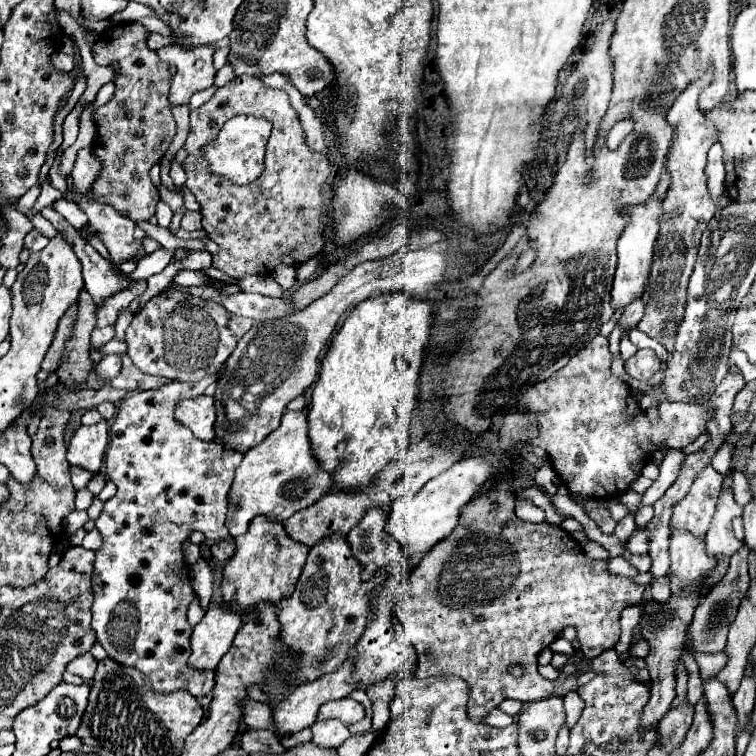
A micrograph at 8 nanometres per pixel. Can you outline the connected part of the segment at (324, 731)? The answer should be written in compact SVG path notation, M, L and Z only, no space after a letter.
M325 719L325 721L317 721L313 727L313 739L311 743L319 745L319 747L327 747L327 749L339 749L341 743L349 737L347 725L337 721L337 719Z

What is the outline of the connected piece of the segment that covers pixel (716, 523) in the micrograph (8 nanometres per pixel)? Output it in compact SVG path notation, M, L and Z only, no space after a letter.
M735 467L729 469L727 473L727 481L721 487L719 493L719 503L717 503L717 511L711 519L711 527L705 535L705 543L707 543L707 553L713 557L721 557L721 555L733 555L739 547L741 541L735 539L733 535L733 519L741 517L743 507L739 507L733 499L733 489L731 489L731 475L733 475Z

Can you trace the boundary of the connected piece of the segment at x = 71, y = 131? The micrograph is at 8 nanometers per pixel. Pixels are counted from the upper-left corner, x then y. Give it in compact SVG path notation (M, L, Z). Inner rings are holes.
M75 107L63 123L63 143L59 145L59 149L61 149L59 153L63 153L69 145L73 145L79 135L79 111L81 111L81 107Z

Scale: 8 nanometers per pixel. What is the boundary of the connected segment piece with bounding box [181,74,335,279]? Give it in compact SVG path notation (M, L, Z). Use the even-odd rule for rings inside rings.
M253 76L235 77L225 87L217 89L203 107L191 111L185 151L187 157L181 163L187 173L185 187L189 187L201 205L203 231L219 245L219 253L213 255L213 267L225 271L233 279L245 275L271 275L281 263L299 265L323 251L323 231L335 175L329 159L307 147L303 127L285 91L266 87ZM235 113L265 117L273 123L265 171L249 185L235 185L228 178L212 173L203 159L203 147L215 139L221 125Z

